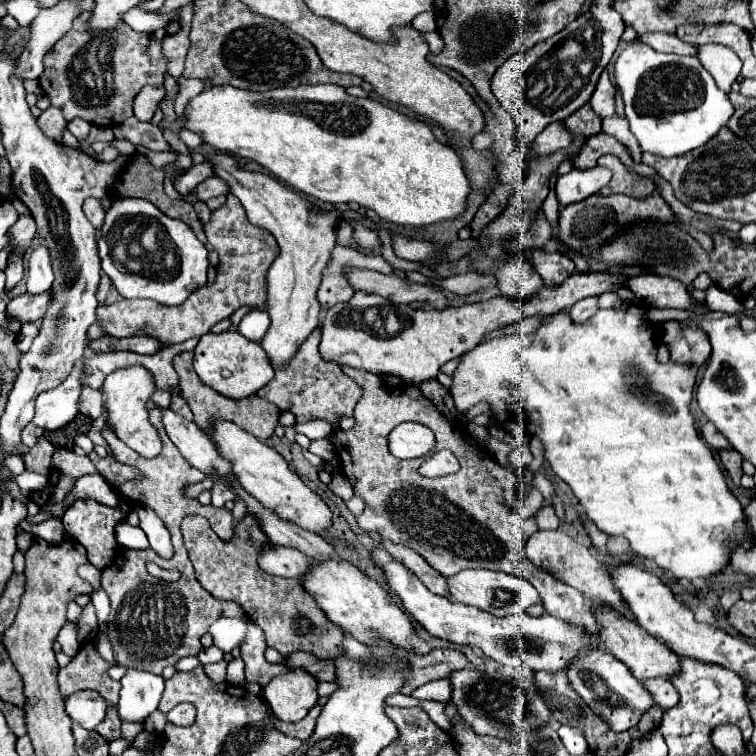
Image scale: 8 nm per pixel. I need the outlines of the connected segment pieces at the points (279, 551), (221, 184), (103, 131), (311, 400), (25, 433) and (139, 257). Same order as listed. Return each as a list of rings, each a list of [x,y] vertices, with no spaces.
[[[266,544],[258,552],[258,566],[272,576],[282,578],[298,578],[308,570],[308,560],[300,550],[280,546],[280,544]]]
[[[212,176],[212,178],[208,178],[206,182],[202,182],[202,184],[200,184],[190,196],[186,196],[184,200],[188,200],[188,202],[194,202],[196,198],[200,198],[200,200],[208,200],[208,198],[214,198],[214,196],[226,196],[228,192],[230,192],[228,182],[222,180],[222,178]]]
[[[92,126],[90,136],[88,136],[86,140],[80,142],[80,148],[86,150],[86,148],[90,148],[94,142],[110,142],[112,138],[114,138],[114,134],[112,134],[110,128],[104,128],[104,126]]]
[[[316,328],[308,336],[308,342],[304,342],[304,346],[300,346],[300,354],[292,358],[290,368],[276,370],[276,376],[272,378],[272,382],[268,382],[256,394],[276,404],[280,410],[292,412],[298,424],[312,422],[312,420],[324,420],[332,426],[332,430],[340,430],[340,418],[352,416],[354,406],[362,398],[362,386],[352,382],[352,378],[346,376],[338,366],[324,362],[320,358],[318,344],[320,344],[320,328]]]
[[[28,424],[28,426],[22,430],[22,442],[24,442],[26,446],[32,446],[32,444],[36,444],[36,440],[38,440],[42,434],[44,434],[44,430],[40,430],[40,428],[34,426],[34,424]]]
[[[112,198],[110,208],[106,210],[104,224],[100,228],[98,252],[102,260],[102,270],[110,276],[114,288],[124,298],[150,298],[160,304],[182,304],[196,288],[208,282],[208,250],[196,238],[190,226],[178,222],[176,218],[168,218],[162,214],[152,202],[140,198]]]

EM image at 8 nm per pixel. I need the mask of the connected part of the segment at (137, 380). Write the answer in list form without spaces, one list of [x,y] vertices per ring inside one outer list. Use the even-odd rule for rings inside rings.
[[[130,366],[130,368],[112,372],[104,380],[104,386],[102,386],[104,404],[106,404],[106,412],[108,412],[108,418],[106,418],[108,426],[122,442],[146,458],[156,457],[156,454],[160,454],[160,446],[162,446],[162,442],[156,434],[156,428],[148,422],[146,402],[152,392],[154,392],[152,376],[142,366]]]

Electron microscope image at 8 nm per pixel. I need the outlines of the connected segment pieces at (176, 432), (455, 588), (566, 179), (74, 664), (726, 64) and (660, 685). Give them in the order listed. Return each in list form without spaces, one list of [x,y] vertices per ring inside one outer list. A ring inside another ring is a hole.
[[[160,408],[160,410],[168,438],[176,444],[176,448],[194,468],[202,470],[204,474],[230,472],[228,462],[224,462],[220,454],[216,454],[216,446],[212,446],[210,438],[194,422],[186,420],[184,416],[180,416],[170,408]]]
[[[462,570],[460,574],[454,574],[448,578],[448,588],[450,588],[450,594],[454,596],[454,600],[468,604],[468,606],[476,606],[476,608],[486,610],[492,616],[500,616],[500,618],[526,612],[534,604],[542,604],[540,594],[536,594],[534,586],[530,586],[528,580],[516,578],[512,574],[504,574],[504,572]]]
[[[588,168],[588,170],[572,170],[568,174],[558,176],[554,192],[562,206],[580,202],[582,198],[588,198],[596,192],[600,192],[602,186],[610,182],[610,172],[604,168]]]
[[[80,650],[74,660],[58,672],[60,694],[68,696],[80,690],[96,690],[108,704],[116,704],[120,684],[108,678],[108,668],[110,666],[98,656],[96,650]]]
[[[714,44],[698,46],[696,58],[712,74],[716,86],[724,92],[730,92],[730,86],[738,78],[740,68],[742,68],[740,58],[730,48],[714,46]]]
[[[648,678],[648,680],[642,680],[642,686],[652,694],[654,702],[662,710],[670,710],[672,706],[676,706],[678,692],[674,690],[670,680],[666,680],[666,678]]]

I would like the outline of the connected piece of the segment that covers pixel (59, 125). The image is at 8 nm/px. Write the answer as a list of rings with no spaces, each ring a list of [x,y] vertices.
[[[56,106],[46,108],[38,116],[38,122],[40,122],[40,130],[44,130],[44,134],[48,134],[52,140],[60,142],[62,130],[66,128],[66,120],[64,120],[64,114],[62,114],[60,108],[56,108]]]

